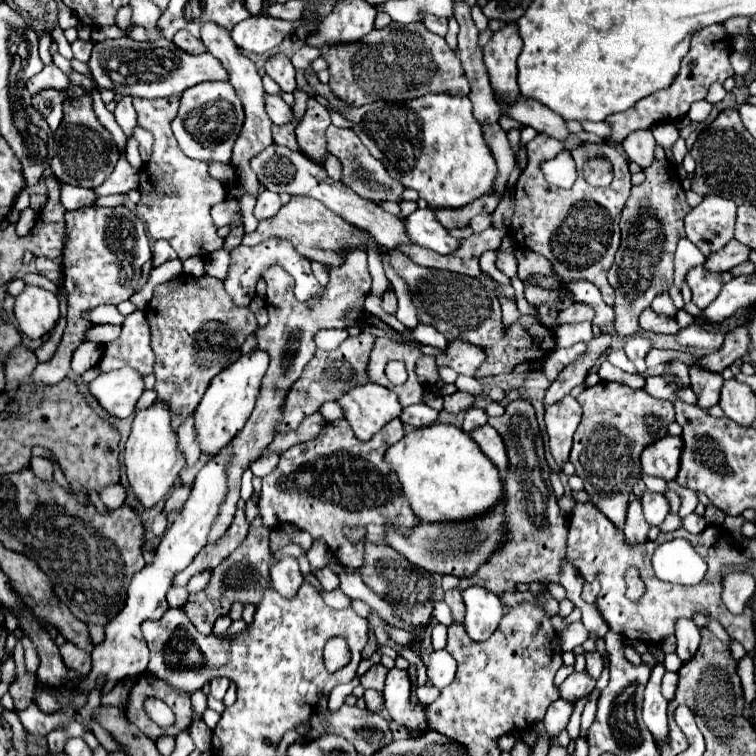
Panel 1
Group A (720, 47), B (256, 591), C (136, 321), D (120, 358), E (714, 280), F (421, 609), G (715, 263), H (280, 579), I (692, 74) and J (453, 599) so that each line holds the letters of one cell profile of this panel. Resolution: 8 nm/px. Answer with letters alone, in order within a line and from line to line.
A I
B
C D
E
F
G
H
J

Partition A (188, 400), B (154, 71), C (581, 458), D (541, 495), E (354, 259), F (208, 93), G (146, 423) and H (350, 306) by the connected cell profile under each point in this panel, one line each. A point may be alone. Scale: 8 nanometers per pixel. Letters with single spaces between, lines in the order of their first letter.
A
B
C
D
E H
F
G

